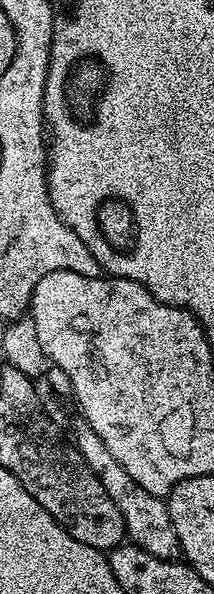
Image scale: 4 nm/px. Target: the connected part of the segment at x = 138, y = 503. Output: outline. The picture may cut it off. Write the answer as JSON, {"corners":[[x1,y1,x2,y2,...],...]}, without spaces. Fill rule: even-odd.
{"corners":[[84,422,78,424,77,440,75,439,77,452,85,460,85,465,95,474,95,478,99,478,103,490,107,490,107,498,111,498,111,502,119,506,128,543,147,550,147,554,155,554,155,558,181,560,179,534,175,534,175,522,171,522,168,503,162,497,143,490,143,486,139,486,139,482,135,482,135,478,131,478,131,474,127,474,127,470,119,466,115,454,111,454,111,450,103,446,103,438,99,438,99,434,95,434,95,430,91,430,89,424]]}

